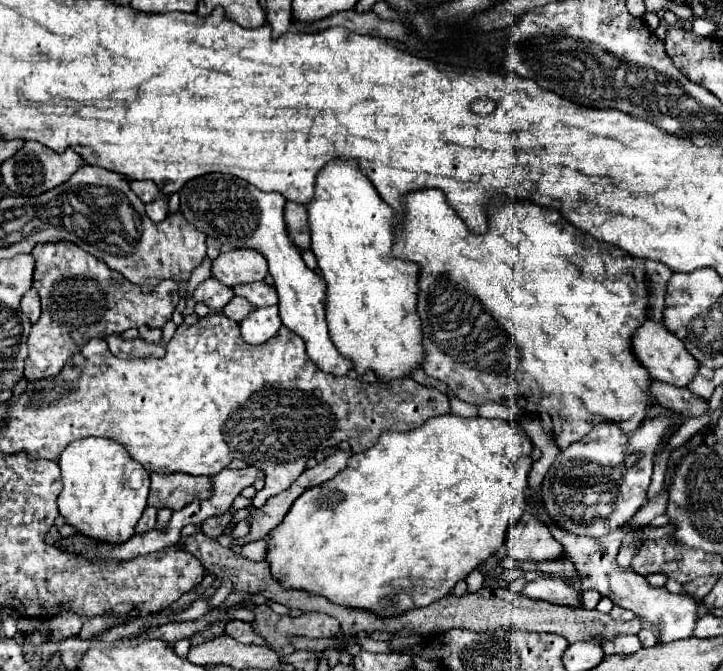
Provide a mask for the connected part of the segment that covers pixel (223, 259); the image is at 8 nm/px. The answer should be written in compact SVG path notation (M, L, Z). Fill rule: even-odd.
M237 249L221 253L211 267L211 277L227 287L263 281L267 275L267 261L253 249Z

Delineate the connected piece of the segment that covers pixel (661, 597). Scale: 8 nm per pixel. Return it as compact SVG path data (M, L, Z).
M527 493L527 503L537 503L535 507L531 507L537 517L549 527L551 535L561 543L565 555L563 559L571 561L575 571L579 573L581 581L583 581L583 589L595 589L599 591L603 597L609 597L615 605L631 609L637 617L665 629L665 633L661 633L661 643L669 643L669 641L677 641L677 639L687 639L693 635L695 623L697 623L697 601L687 597L687 595L673 595L667 589L659 589L659 587L651 587L647 577L635 573L633 569L623 569L617 565L617 551L621 547L623 537L629 533L629 529L617 529L611 531L609 535L603 535L601 539L593 539L591 535L573 535L569 531L561 531L561 527L553 527L553 523L549 523L549 517L545 515L545 507L539 495L531 495Z

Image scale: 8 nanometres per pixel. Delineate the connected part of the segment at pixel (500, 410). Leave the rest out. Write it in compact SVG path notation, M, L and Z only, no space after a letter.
M489 401L489 403L485 403L478 407L478 415L484 418L498 418L509 421L511 412L509 407Z

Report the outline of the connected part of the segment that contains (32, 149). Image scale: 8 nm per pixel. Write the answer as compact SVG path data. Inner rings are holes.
M27 141L9 161L3 163L1 167L1 177L3 183L15 193L15 195L41 195L43 191L49 191L65 181L71 179L71 175L83 165L81 155L77 155L73 149L63 151L61 155L47 149L41 143L35 141Z

